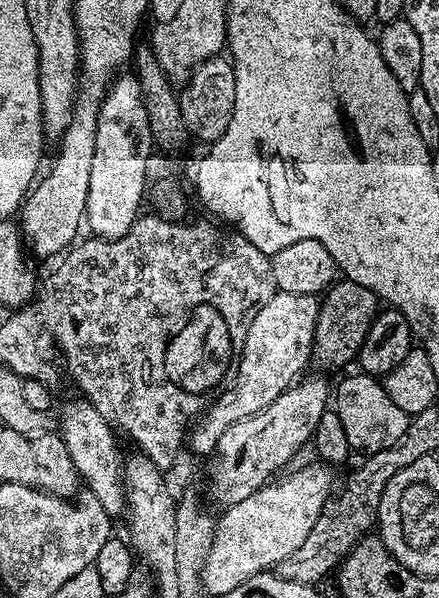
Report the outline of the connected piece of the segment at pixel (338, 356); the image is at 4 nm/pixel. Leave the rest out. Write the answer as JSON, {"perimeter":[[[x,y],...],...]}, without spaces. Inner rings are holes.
{"perimeter":[[[341,278],[328,288],[320,299],[318,325],[314,333],[312,359],[320,367],[344,367],[355,360],[362,349],[362,341],[366,341],[366,333],[370,333],[370,325],[378,314],[376,294],[353,279]]]}

